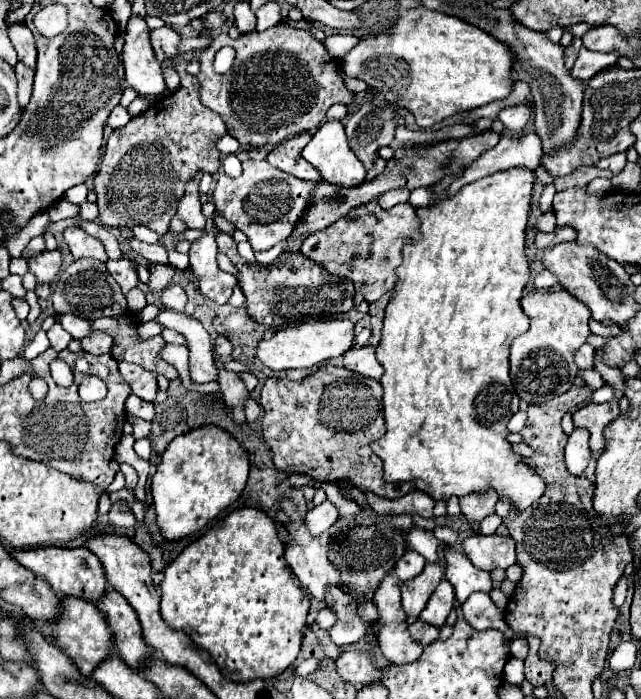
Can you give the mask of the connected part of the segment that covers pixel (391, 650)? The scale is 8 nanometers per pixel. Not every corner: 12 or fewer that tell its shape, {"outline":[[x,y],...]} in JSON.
{"outline":[[382,578],[374,602],[378,644],[392,664],[420,658],[422,646],[406,630],[400,582]]}

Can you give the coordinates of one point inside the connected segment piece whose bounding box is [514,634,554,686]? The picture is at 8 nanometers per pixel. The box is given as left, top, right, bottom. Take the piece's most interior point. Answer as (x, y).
(538, 671)

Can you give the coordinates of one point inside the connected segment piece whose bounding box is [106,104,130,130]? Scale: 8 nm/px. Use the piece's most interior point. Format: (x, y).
(118, 117)

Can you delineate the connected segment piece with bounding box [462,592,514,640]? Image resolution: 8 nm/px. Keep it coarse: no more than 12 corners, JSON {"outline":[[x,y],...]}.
{"outline":[[472,594],[462,604],[464,620],[476,630],[496,628],[512,640],[504,612],[488,594]]}

